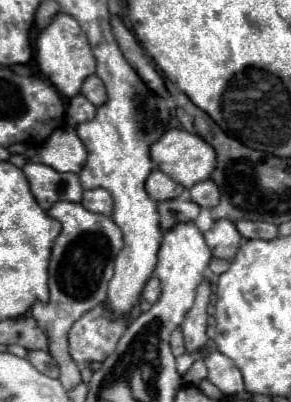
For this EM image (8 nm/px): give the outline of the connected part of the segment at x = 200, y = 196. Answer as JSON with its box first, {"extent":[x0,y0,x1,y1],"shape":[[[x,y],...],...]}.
{"extent":[190,180,220,208],"shape":[[[204,180],[204,182],[190,188],[190,196],[192,196],[192,202],[196,202],[198,206],[212,208],[212,206],[218,204],[220,192],[218,192],[218,186],[212,180]]]}

